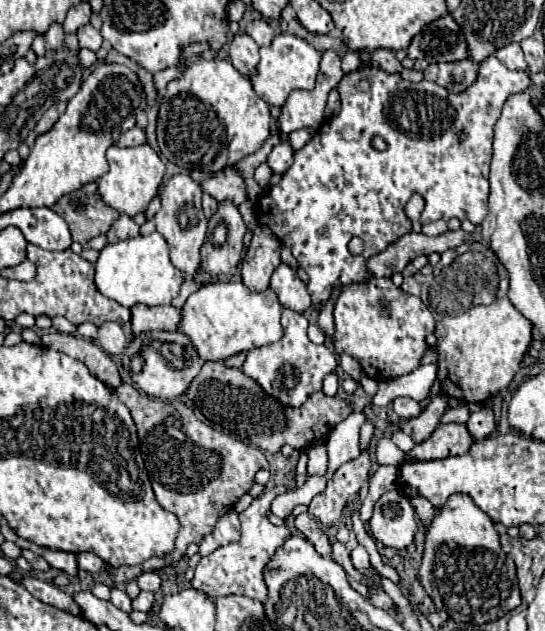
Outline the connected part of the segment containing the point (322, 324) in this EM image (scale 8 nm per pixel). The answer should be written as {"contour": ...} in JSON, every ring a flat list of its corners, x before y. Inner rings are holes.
{"contour":[[334,293,326,303,324,303,324,307,322,307,322,311,320,311,320,315,318,315,318,327,326,333,326,337,330,337,332,339,332,335,334,335,334,315,332,315,332,303,336,301,336,295,338,293]]}

